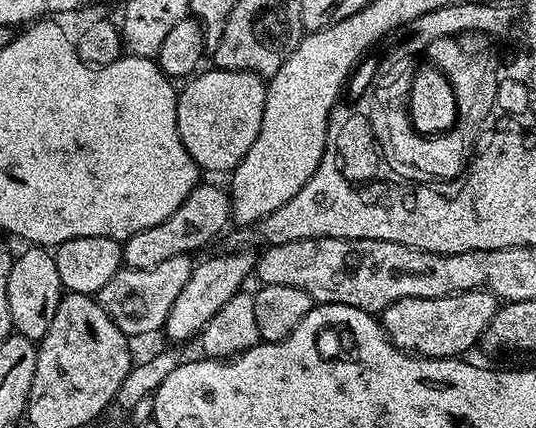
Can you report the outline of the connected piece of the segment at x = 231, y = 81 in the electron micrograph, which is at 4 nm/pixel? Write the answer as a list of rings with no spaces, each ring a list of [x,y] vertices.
[[[212,67],[211,72],[200,71],[186,81],[184,88],[177,92],[177,130],[181,134],[181,142],[185,142],[185,150],[193,158],[193,162],[204,173],[224,172],[230,174],[249,154],[249,146],[257,142],[257,134],[261,134],[261,118],[265,114],[265,98],[267,84],[264,77],[241,70],[225,70]]]

